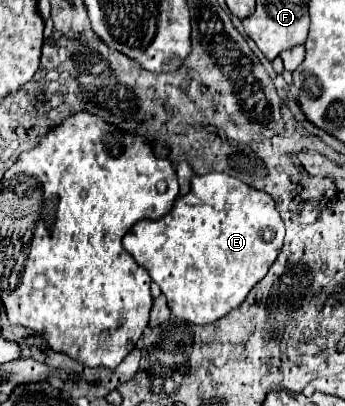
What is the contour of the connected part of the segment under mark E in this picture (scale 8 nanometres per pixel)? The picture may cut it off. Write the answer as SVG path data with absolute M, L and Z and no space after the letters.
M207 173L191 179L191 191L175 199L171 213L163 215L161 219L145 219L135 223L123 237L123 247L161 287L173 317L193 325L209 325L245 301L249 291L267 275L269 267L277 259L283 239L283 219L267 193L251 189L227 173Z

